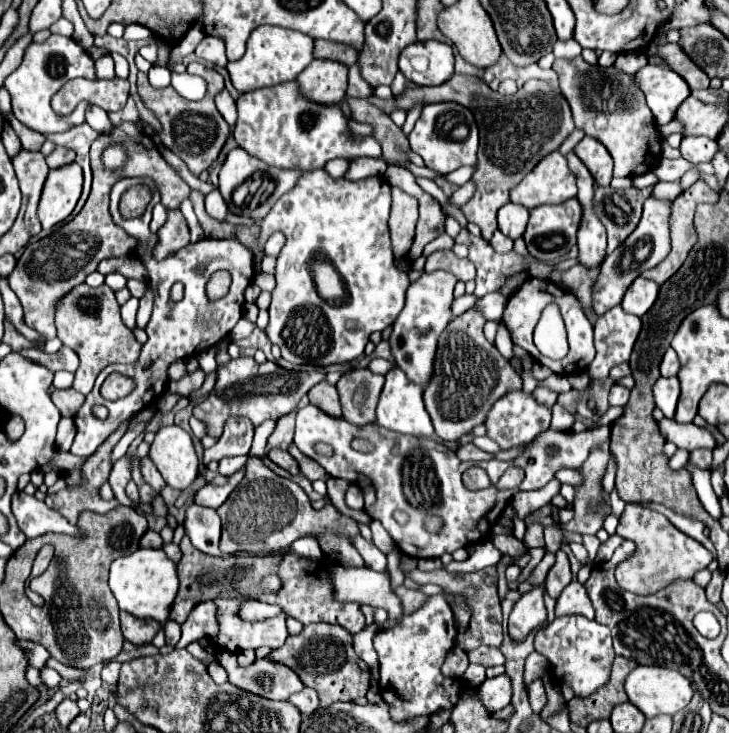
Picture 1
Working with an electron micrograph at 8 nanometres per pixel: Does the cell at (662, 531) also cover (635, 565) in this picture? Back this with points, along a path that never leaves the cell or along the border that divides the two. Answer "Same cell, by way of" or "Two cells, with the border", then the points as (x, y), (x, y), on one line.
Same cell, by way of (654, 557)

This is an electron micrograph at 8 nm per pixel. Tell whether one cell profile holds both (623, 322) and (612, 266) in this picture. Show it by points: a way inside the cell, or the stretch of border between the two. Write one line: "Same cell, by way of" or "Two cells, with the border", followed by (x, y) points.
Two cells, with the border (598, 316), (604, 315), (607, 311), (610, 311), (610, 308), (621, 306)

